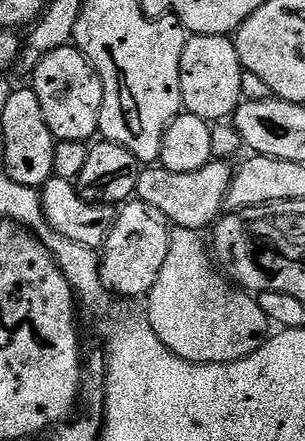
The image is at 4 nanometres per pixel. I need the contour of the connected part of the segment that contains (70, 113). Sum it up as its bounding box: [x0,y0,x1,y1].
[33,45,103,143]

